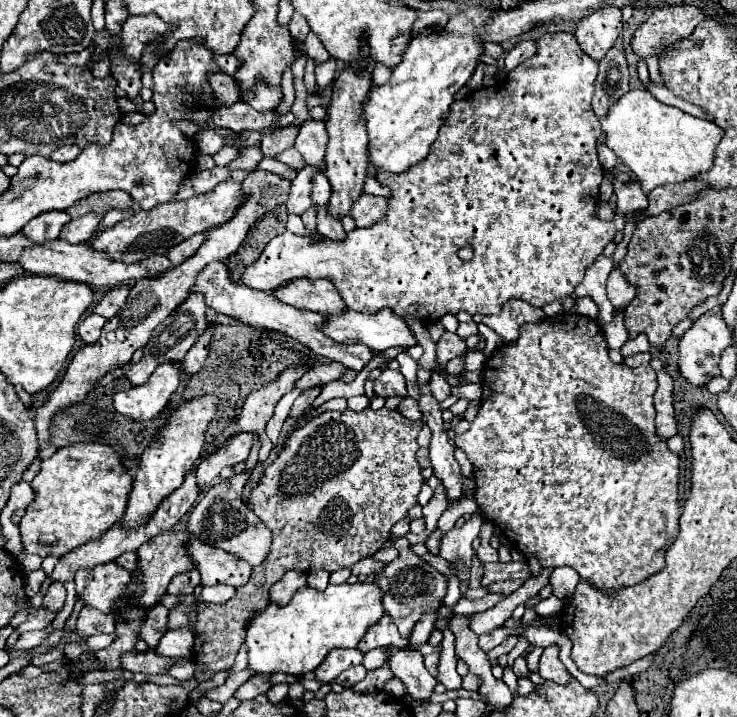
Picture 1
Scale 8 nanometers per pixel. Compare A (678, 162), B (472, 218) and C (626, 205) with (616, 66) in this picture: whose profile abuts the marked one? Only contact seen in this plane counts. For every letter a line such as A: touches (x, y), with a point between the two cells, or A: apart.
A: touches (615, 102)
B: touches (592, 93)
C: apart

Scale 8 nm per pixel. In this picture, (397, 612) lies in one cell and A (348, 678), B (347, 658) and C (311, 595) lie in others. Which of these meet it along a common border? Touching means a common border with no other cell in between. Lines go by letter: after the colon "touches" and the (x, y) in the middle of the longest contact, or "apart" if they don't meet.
A: apart
B: apart
C: touches (383, 597)

